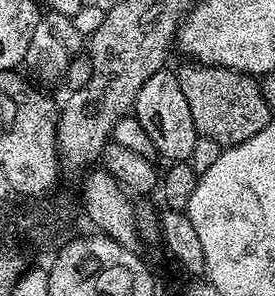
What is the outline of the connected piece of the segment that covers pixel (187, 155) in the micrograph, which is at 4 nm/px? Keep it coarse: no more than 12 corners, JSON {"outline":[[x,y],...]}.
{"outline":[[178,72],[137,91],[133,115],[167,163],[187,163],[195,129]]}

